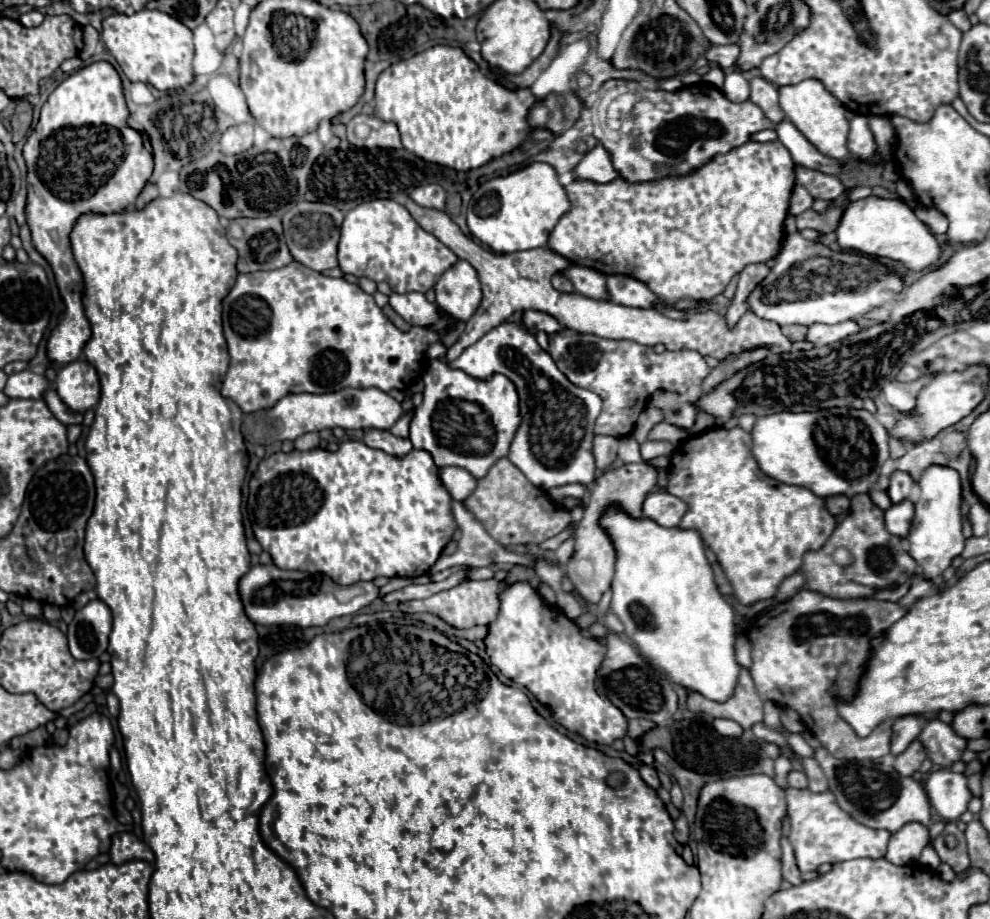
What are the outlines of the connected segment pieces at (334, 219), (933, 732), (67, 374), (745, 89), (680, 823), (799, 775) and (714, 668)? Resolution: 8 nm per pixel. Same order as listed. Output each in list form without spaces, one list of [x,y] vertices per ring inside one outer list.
[[[300,201],[294,209],[290,209],[290,213],[286,213],[282,217],[284,237],[286,237],[286,245],[292,253],[292,259],[312,271],[328,271],[328,269],[338,267],[336,249],[338,249],[342,221],[344,221],[344,213],[340,209],[336,209],[334,205]]]
[[[930,719],[924,725],[924,731],[918,737],[928,751],[928,757],[942,767],[952,767],[956,761],[962,759],[966,749],[966,739],[958,737],[954,729],[940,719]]]
[[[84,359],[64,365],[58,371],[54,387],[60,399],[76,413],[92,409],[100,399],[100,381],[96,369]]]
[[[732,71],[726,75],[726,81],[722,85],[722,93],[726,99],[730,99],[734,103],[742,103],[742,101],[748,101],[748,97],[750,97],[750,85],[742,73]]]
[[[684,815],[678,817],[674,835],[676,835],[676,841],[678,841],[680,845],[686,845],[686,843],[688,843],[688,835],[690,835],[690,833],[688,833],[688,823],[686,823],[686,817],[684,817]]]
[[[790,771],[788,773],[788,785],[790,787],[796,787],[796,789],[806,789],[808,787],[808,781],[806,781],[804,771]]]
[[[618,503],[608,505],[600,521],[606,521],[606,531],[618,553],[612,579],[610,609],[624,623],[626,637],[654,667],[666,671],[670,679],[680,683],[684,689],[698,691],[712,701],[726,701],[734,693],[740,671],[740,665],[734,657],[734,611],[722,599],[714,583],[712,567],[704,555],[704,543],[700,533],[680,527],[666,529],[656,521],[650,521],[648,517],[630,517]]]

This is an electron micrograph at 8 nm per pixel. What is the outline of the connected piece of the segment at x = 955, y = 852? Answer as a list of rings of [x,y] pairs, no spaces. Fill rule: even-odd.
[[[954,823],[946,825],[944,833],[934,841],[934,847],[936,847],[936,853],[940,855],[940,859],[944,863],[948,863],[956,873],[964,873],[966,869],[970,869],[970,859],[968,859],[968,853],[966,853],[966,837]],[[946,835],[954,835],[956,837],[958,843],[956,843],[954,849],[946,847],[946,843],[944,843]]]

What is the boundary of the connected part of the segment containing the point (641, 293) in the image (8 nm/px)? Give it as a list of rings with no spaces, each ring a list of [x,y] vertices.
[[[608,275],[608,291],[614,303],[628,305],[628,307],[648,309],[660,301],[642,281],[634,281],[634,277]]]

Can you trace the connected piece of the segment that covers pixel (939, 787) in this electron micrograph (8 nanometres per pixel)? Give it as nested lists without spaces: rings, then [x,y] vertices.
[[[940,769],[930,773],[926,781],[926,791],[932,807],[948,821],[956,821],[968,807],[972,793],[966,783],[966,775]]]

